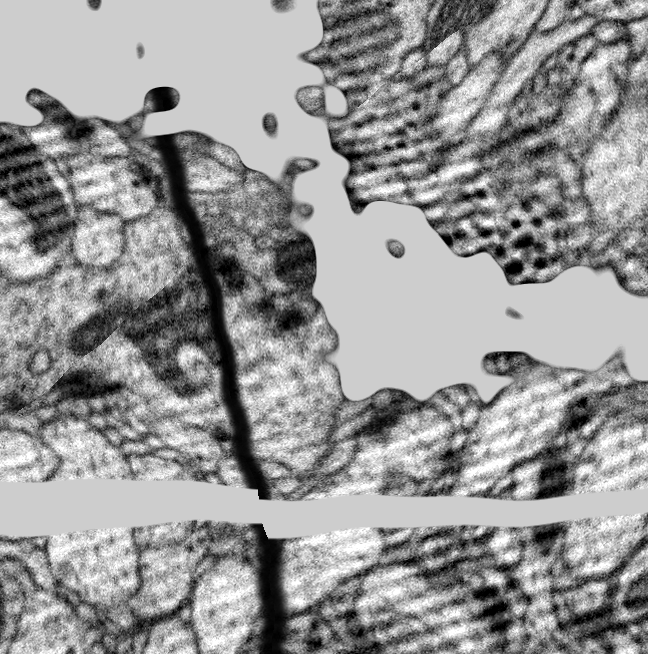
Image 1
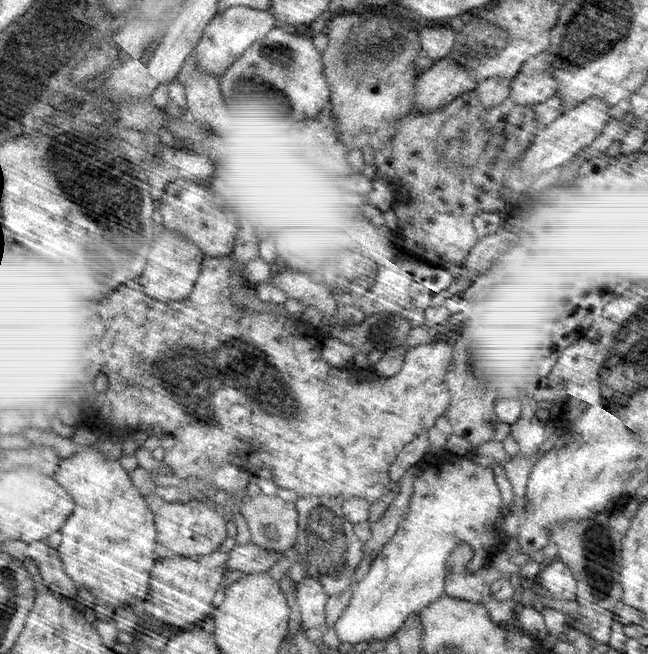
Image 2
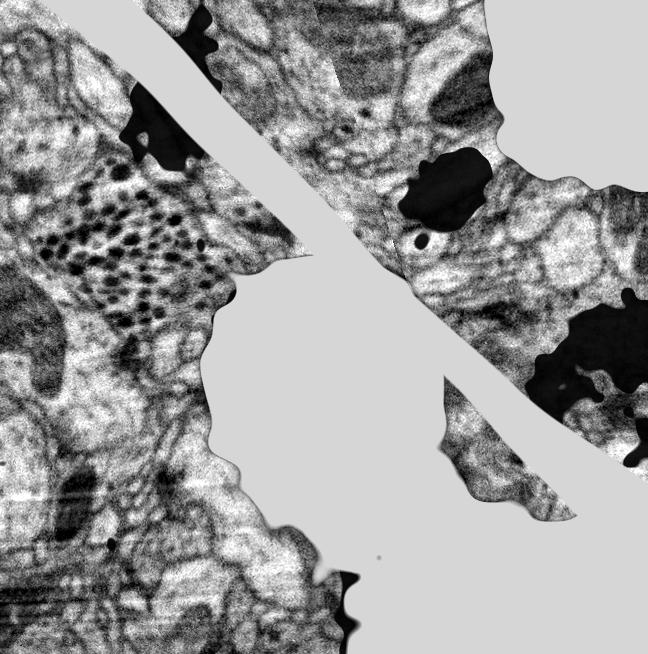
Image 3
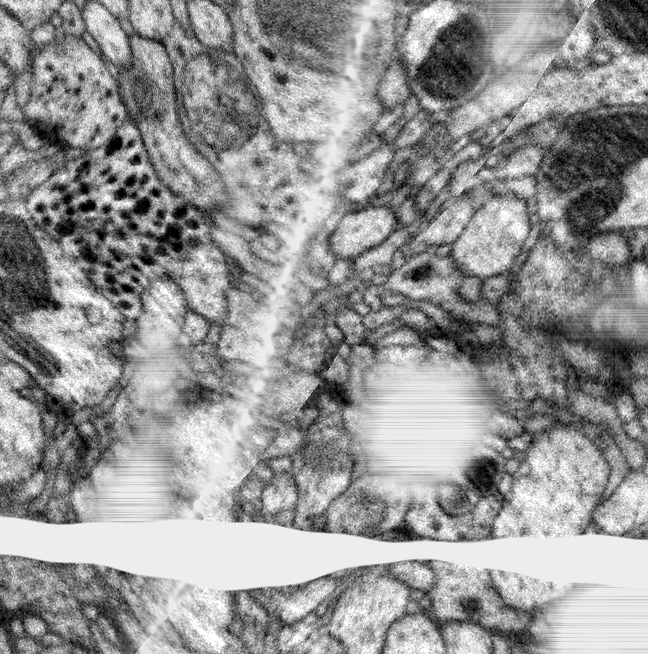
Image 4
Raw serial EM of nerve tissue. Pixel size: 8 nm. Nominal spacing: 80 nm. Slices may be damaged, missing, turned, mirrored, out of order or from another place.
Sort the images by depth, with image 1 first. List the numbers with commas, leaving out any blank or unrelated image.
1, 2, 3, 4

